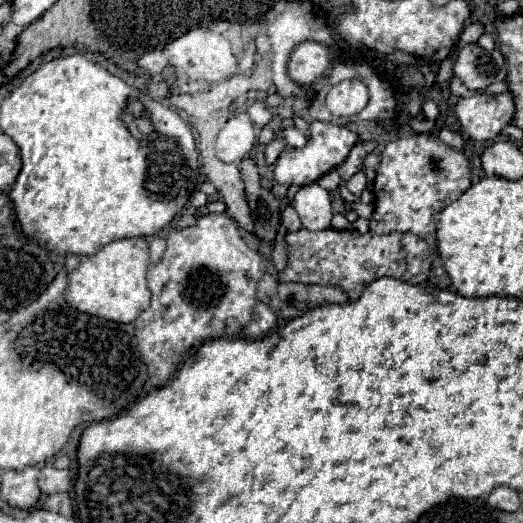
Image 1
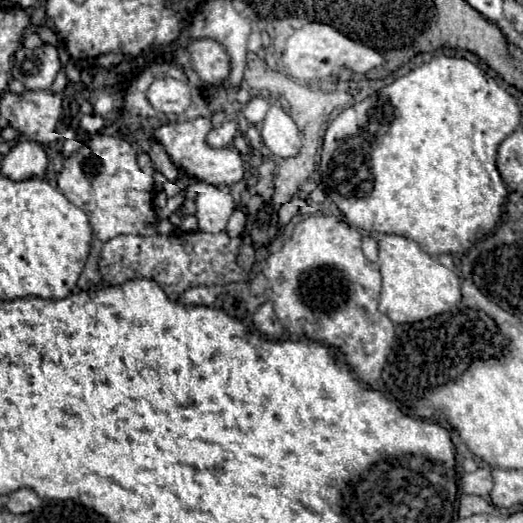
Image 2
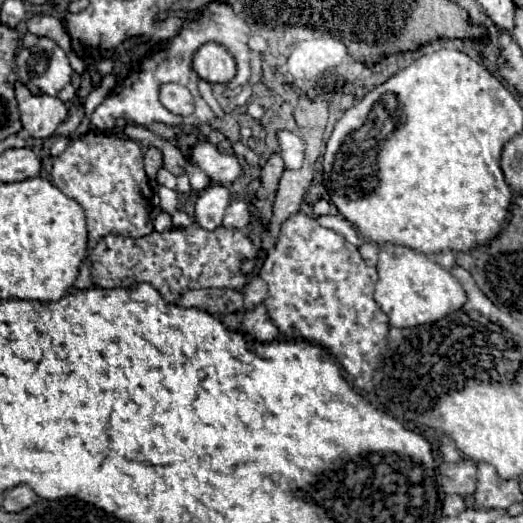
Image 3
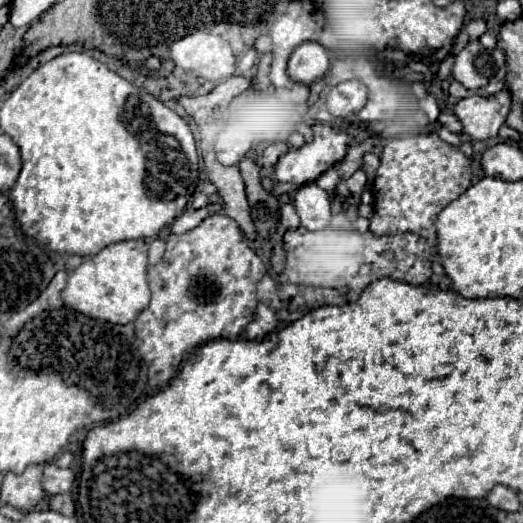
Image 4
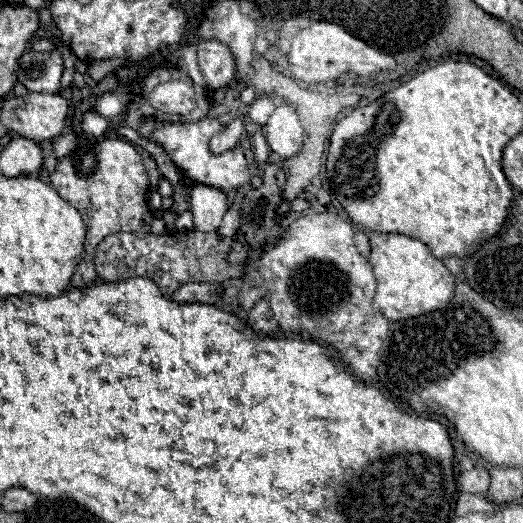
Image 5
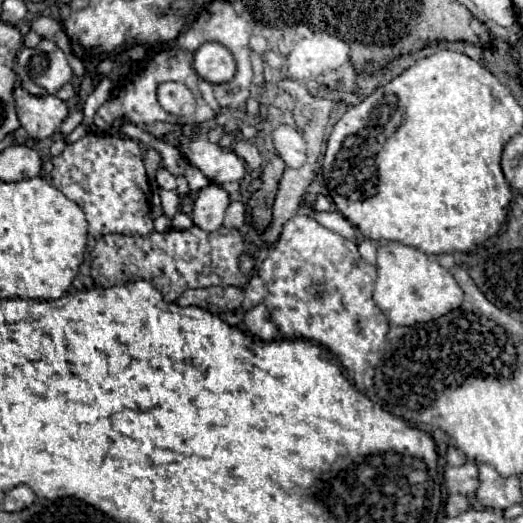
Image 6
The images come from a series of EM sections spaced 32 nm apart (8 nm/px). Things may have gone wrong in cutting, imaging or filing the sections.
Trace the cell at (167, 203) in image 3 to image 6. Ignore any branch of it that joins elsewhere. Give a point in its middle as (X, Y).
(170, 198)

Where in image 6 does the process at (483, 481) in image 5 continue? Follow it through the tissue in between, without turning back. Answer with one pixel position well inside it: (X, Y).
(459, 480)

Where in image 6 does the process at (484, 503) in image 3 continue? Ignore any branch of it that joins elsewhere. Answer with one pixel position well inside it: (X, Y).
(495, 493)

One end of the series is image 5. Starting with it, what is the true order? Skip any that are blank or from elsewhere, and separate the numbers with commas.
5, 2, 1, 4, 6, 3

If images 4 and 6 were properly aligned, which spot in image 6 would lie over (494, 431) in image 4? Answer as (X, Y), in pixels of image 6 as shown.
(28, 431)

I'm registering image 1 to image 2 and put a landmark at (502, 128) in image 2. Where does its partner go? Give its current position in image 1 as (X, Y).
(15, 130)

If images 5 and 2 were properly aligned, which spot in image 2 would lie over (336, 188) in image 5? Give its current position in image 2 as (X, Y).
(331, 186)

